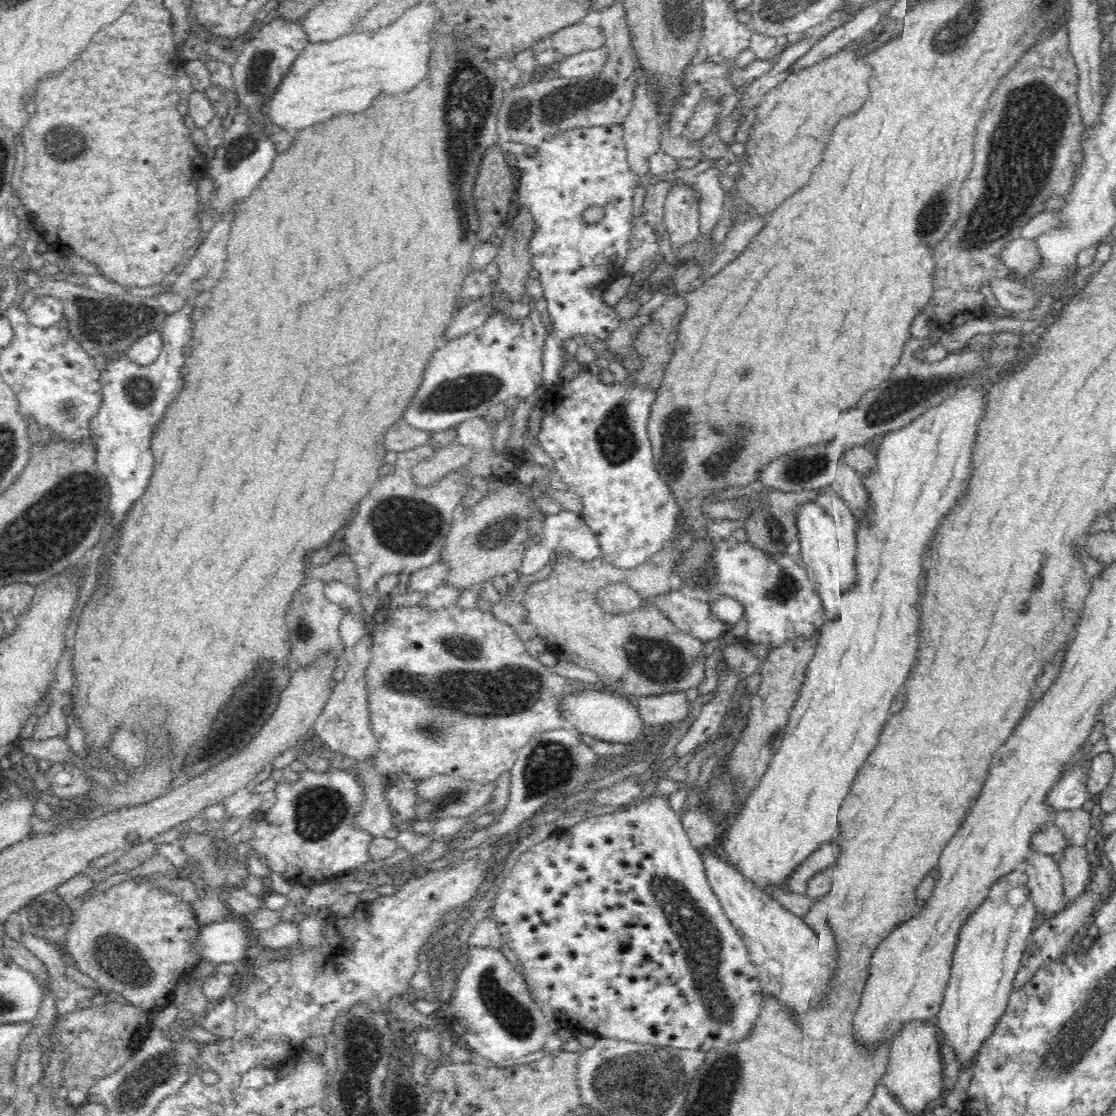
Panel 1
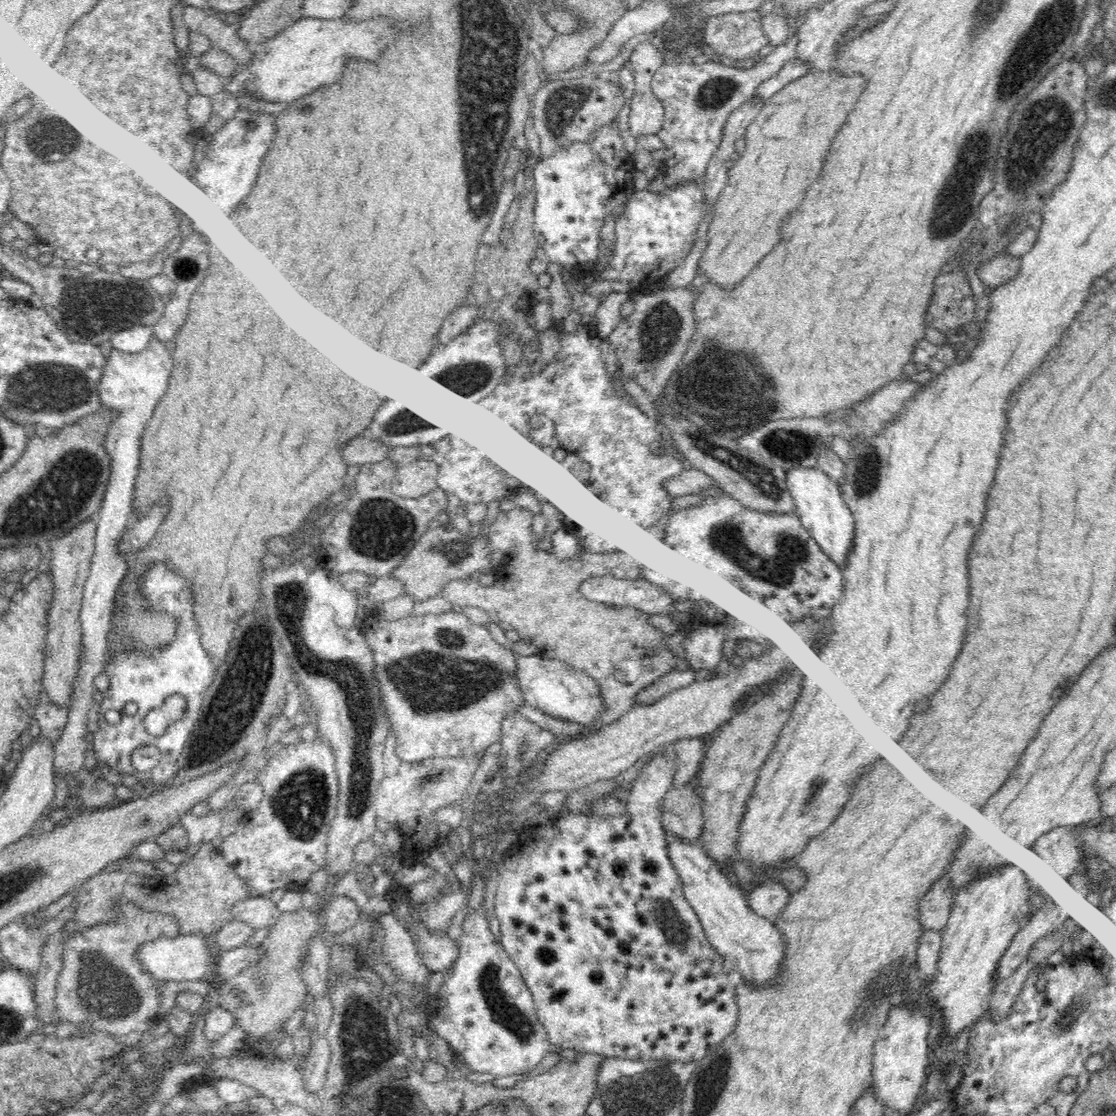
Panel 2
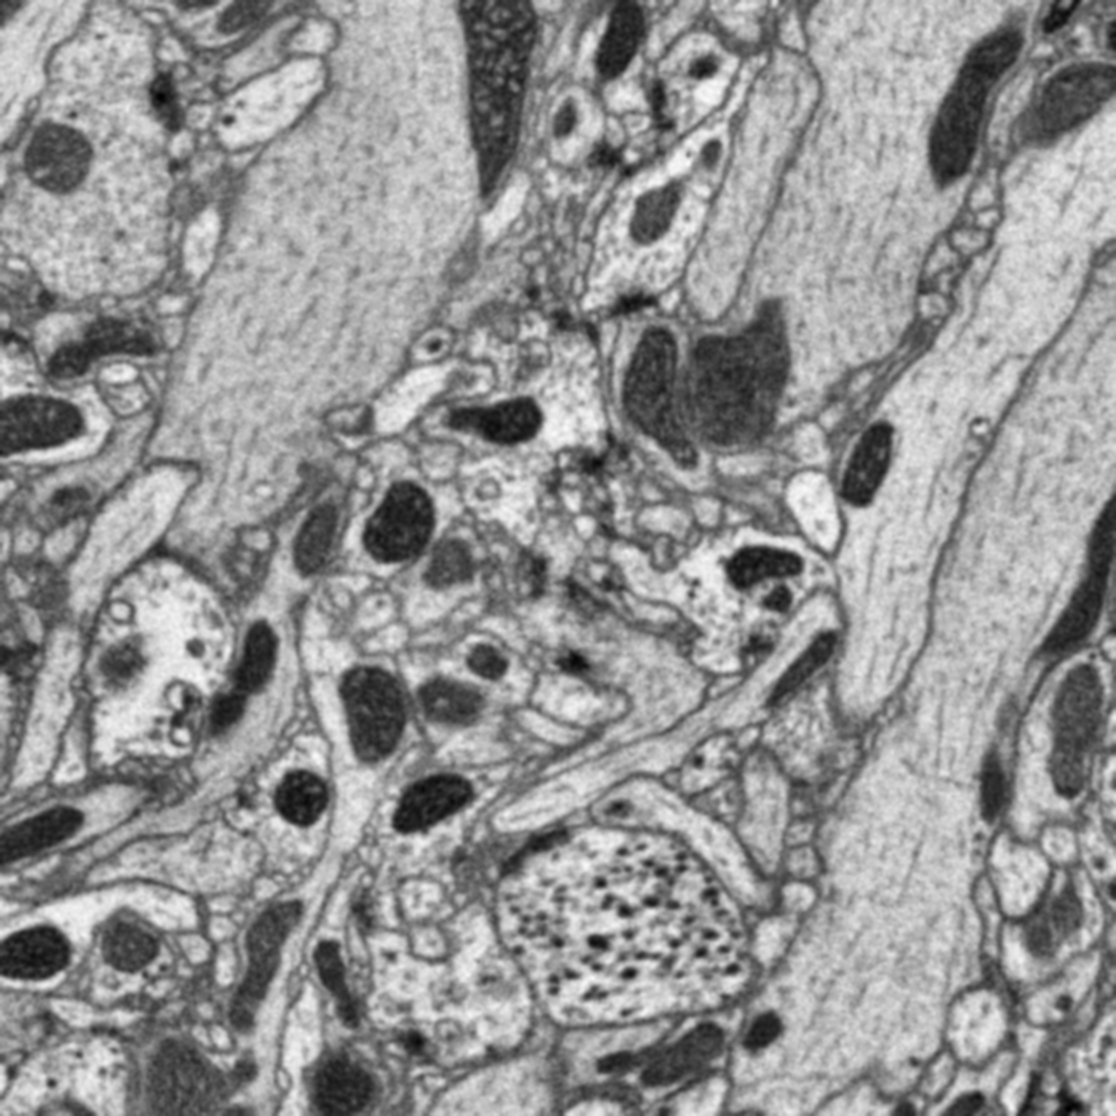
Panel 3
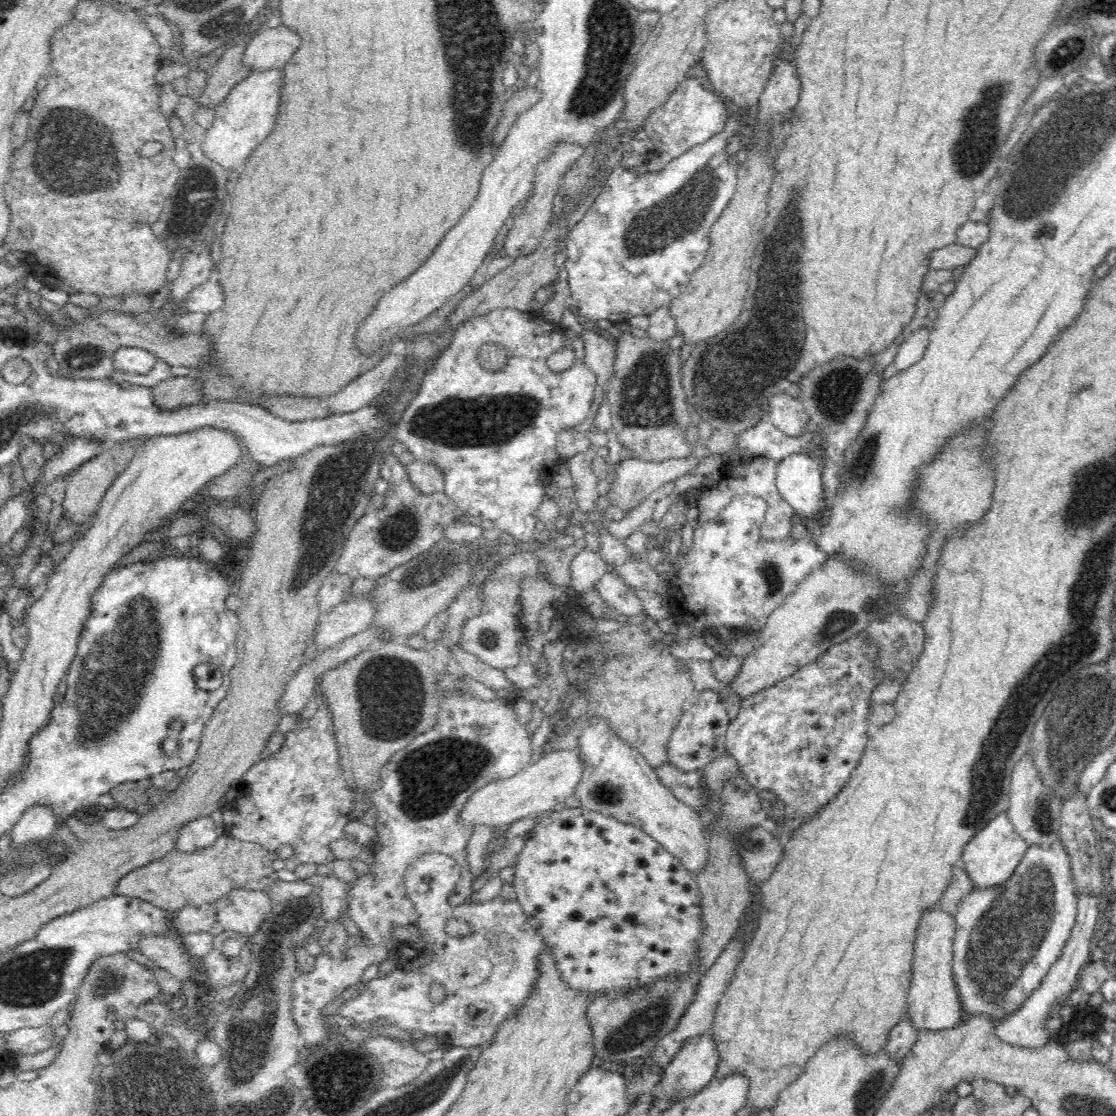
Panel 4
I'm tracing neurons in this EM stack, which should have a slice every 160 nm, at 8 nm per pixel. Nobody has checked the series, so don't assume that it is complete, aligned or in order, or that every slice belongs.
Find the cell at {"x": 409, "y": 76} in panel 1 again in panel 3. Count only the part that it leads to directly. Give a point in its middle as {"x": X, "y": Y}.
{"x": 258, "y": 112}

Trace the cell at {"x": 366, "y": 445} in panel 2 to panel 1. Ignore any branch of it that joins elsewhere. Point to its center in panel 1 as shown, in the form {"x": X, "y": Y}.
{"x": 401, "y": 437}

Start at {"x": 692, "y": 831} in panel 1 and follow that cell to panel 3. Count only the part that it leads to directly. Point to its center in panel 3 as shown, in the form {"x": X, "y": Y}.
{"x": 726, "y": 802}

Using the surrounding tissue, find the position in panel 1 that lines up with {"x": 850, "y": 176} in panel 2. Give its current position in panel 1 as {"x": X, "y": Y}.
{"x": 842, "y": 184}

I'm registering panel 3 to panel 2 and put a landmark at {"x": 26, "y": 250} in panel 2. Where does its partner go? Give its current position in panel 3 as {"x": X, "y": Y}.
{"x": 20, "y": 274}

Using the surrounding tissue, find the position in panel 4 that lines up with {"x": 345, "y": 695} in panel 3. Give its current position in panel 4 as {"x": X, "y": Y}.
{"x": 350, "y": 682}

